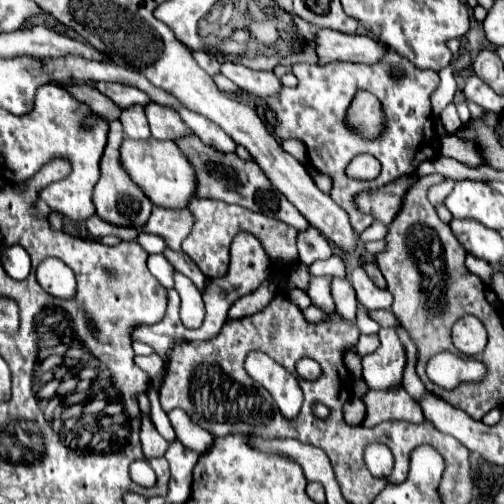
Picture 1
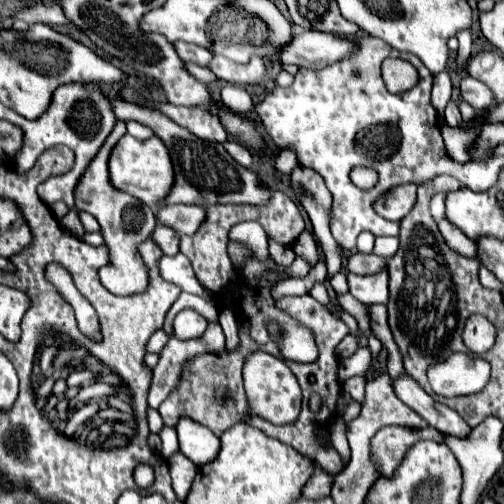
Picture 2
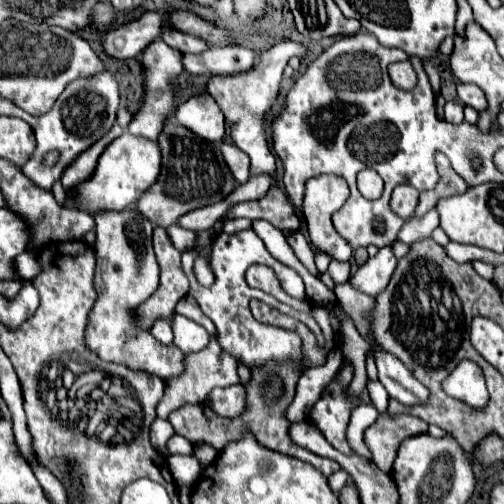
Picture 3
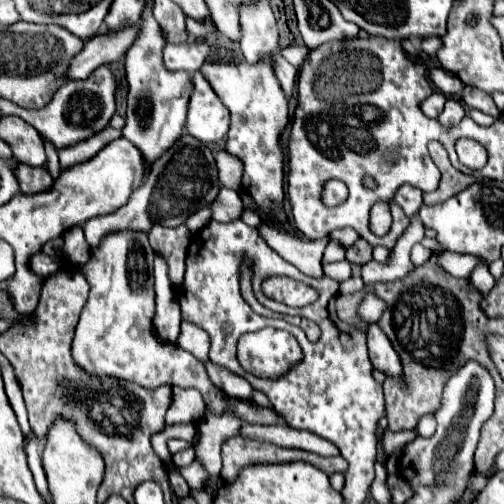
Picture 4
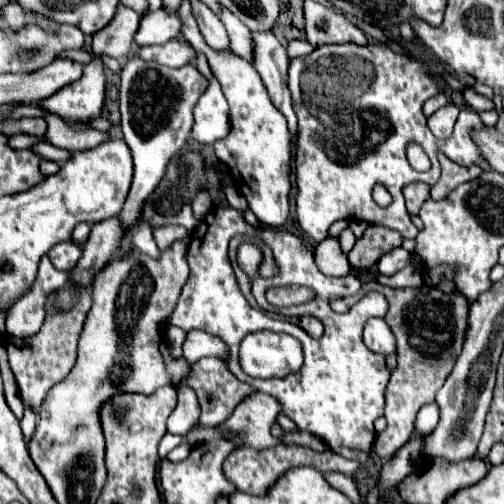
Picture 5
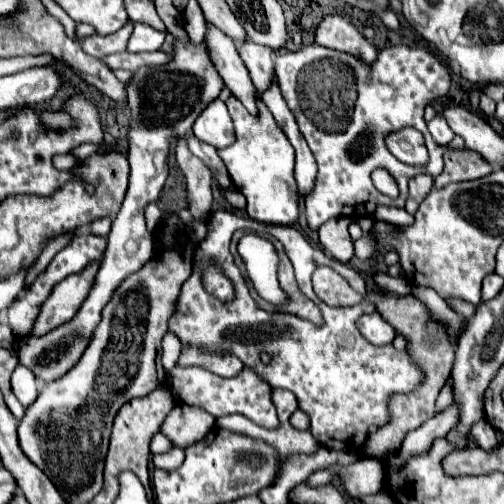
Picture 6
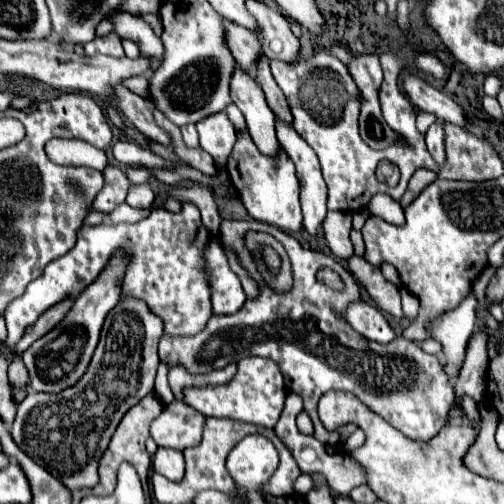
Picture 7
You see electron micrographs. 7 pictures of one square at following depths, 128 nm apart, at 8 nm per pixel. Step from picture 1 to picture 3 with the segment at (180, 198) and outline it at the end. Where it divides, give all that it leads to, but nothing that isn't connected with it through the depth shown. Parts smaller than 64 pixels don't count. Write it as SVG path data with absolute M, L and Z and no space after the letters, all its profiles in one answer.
M124 132L120 138L116 138L108 148L102 152L100 162L94 168L94 174L80 182L76 188L70 188L66 192L64 206L88 212L90 216L96 216L98 212L114 212L114 210L126 210L128 206L134 206L136 200L144 190L148 190L160 174L160 148L156 142L146 138L136 138L128 132Z

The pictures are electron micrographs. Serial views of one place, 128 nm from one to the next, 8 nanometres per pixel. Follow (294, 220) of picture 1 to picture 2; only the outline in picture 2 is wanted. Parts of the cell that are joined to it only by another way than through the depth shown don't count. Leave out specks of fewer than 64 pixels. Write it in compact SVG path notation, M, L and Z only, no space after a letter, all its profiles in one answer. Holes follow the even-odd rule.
M112 100L114 114L118 120L130 122L136 120L140 124L146 124L154 130L154 134L166 144L174 166L174 184L172 192L164 198L164 204L266 204L272 196L270 188L258 186L258 174L254 174L248 168L242 168L232 160L232 156L224 150L218 142L206 142L196 138L186 128L172 122L168 116L164 116L158 110L148 110L142 106L136 106L126 100ZM302 232L298 237L296 244L293 244L292 249L295 254L304 256L304 260L308 260L308 264L316 264L318 262L318 246L316 246L316 240L310 232Z

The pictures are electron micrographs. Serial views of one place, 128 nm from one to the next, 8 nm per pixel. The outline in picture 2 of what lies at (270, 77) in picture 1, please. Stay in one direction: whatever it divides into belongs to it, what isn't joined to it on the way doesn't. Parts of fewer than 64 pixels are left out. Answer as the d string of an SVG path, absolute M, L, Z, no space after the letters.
M214 56L208 68L218 80L228 84L258 84L266 74L266 64L260 56L252 56L248 64L236 64L224 56Z

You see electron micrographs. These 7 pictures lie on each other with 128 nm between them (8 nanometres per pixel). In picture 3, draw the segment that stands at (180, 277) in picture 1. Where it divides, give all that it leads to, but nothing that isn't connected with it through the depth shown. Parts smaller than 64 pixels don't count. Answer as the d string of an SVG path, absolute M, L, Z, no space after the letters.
M180 314L174 316L174 344L184 354L204 350L208 346L208 340L210 340L210 334L202 326L188 320L186 316L180 316Z

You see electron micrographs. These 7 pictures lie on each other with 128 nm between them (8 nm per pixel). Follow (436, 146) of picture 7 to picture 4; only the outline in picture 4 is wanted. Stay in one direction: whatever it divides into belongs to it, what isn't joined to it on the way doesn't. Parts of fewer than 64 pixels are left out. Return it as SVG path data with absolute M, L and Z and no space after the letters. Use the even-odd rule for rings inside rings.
M448 100L446 106L444 106L444 110L442 110L442 114L440 114L436 120L438 120L444 128L452 128L452 126L456 126L456 124L464 118L464 114L466 114L466 110L464 110L464 106L462 106L460 102ZM458 139L455 150L460 162L472 170L483 168L487 162L488 156L485 148L474 140Z

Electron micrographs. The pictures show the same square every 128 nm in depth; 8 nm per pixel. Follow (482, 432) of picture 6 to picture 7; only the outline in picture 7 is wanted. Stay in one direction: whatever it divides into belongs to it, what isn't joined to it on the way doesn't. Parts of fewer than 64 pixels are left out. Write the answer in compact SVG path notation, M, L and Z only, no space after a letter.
M464 396L462 398L462 408L464 408L464 414L466 418L470 420L472 426L480 426L480 416L478 416L478 408L476 408L476 402L470 398L470 396Z

